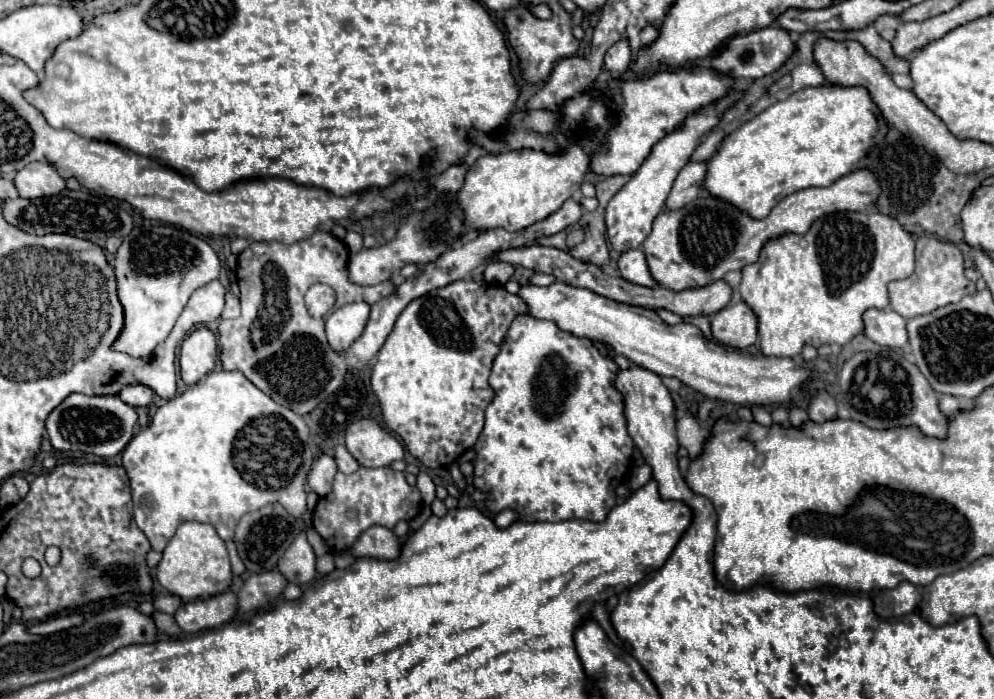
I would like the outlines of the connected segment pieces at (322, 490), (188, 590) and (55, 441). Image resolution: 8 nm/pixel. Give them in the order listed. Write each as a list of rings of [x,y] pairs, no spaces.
[[[320,456],[314,464],[312,470],[308,474],[308,486],[312,492],[316,492],[318,496],[326,496],[332,490],[332,480],[336,476],[338,468],[332,456]]]
[[[184,522],[178,526],[176,534],[164,548],[156,576],[158,576],[158,582],[170,594],[180,596],[182,600],[208,598],[208,596],[226,592],[232,584],[232,570],[230,570],[226,544],[210,524]]]
[[[70,394],[46,418],[46,432],[52,448],[62,452],[84,452],[100,458],[118,456],[132,440],[138,414],[132,406],[124,404],[118,396],[86,396]]]

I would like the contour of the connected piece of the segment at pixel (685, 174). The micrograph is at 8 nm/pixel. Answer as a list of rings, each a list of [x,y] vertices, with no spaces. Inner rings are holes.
[[[688,162],[680,174],[676,176],[670,196],[666,198],[666,208],[664,210],[678,210],[684,208],[688,202],[692,202],[700,190],[702,190],[702,180],[706,174],[706,164],[704,162]]]

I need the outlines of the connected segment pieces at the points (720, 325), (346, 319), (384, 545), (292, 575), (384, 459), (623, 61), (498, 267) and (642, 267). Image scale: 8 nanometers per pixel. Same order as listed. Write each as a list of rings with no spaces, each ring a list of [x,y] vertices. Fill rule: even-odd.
[[[732,302],[712,318],[712,336],[732,348],[748,348],[758,340],[758,320],[744,302]]]
[[[354,302],[340,306],[326,318],[328,342],[336,352],[344,352],[364,330],[370,316],[370,304]]]
[[[384,526],[368,528],[358,542],[348,550],[356,558],[378,558],[378,560],[396,560],[400,556],[402,544],[392,530]]]
[[[300,532],[298,540],[294,540],[294,544],[290,544],[290,548],[282,554],[282,560],[278,560],[278,570],[292,584],[306,584],[314,580],[316,554],[306,540],[306,532]]]
[[[362,418],[348,426],[346,448],[358,464],[366,468],[390,466],[394,460],[404,458],[402,444],[370,418]]]
[[[618,40],[606,52],[604,64],[606,64],[606,68],[610,70],[612,76],[618,76],[618,74],[624,74],[626,72],[628,64],[630,64],[630,58],[632,58],[632,50],[630,50],[628,40]]]
[[[490,260],[486,262],[486,270],[484,270],[484,282],[486,284],[498,284],[504,286],[514,274],[514,268],[506,262],[500,260]]]
[[[640,248],[624,252],[620,256],[620,260],[618,260],[618,268],[620,268],[622,278],[628,280],[628,282],[632,282],[632,284],[640,284],[640,286],[648,286],[648,288],[656,286],[654,278],[650,276],[644,252]]]

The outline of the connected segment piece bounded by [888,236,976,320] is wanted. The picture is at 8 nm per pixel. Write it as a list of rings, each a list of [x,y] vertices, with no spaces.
[[[922,236],[916,240],[916,268],[912,276],[906,280],[896,280],[888,284],[888,296],[890,296],[890,306],[896,310],[900,316],[914,318],[914,316],[926,316],[946,304],[958,302],[968,294],[974,294],[976,286],[964,276],[964,258],[960,250],[950,244],[942,242],[936,236]]]

